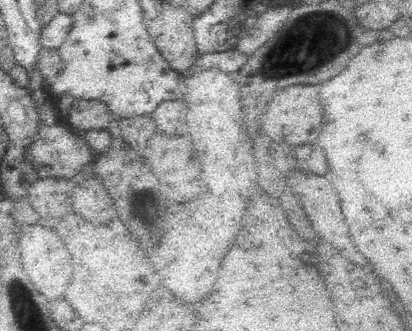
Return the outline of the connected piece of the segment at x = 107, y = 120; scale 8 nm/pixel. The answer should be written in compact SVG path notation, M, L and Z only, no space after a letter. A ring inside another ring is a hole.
M76 99L69 108L68 122L76 130L108 130L115 124L114 113L100 100Z

